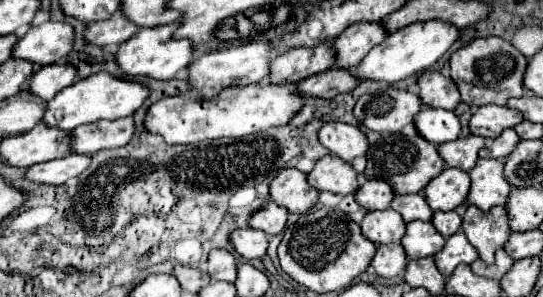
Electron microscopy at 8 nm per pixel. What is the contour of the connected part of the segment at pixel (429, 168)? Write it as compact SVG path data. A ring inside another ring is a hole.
M389 135L369 147L365 175L367 175L367 179L387 181L397 195L407 195L407 193L421 193L425 189L425 185L433 177L437 177L443 169L445 169L443 159L439 157L437 147L429 141L425 141L421 135L415 135L415 137ZM409 157L411 157L411 167L409 167Z

